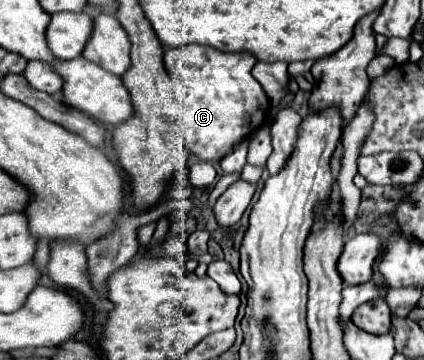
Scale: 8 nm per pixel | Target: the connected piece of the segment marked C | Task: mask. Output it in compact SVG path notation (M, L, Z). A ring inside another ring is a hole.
M188 44L180 48L164 50L164 67L169 74L178 76L181 87L172 86L172 94L179 105L182 87L186 96L182 100L182 132L186 148L206 162L220 162L228 156L234 146L238 146L248 134L250 126L258 128L268 114L268 96L250 74L252 66L258 62L248 52L222 52L212 50L212 46Z

